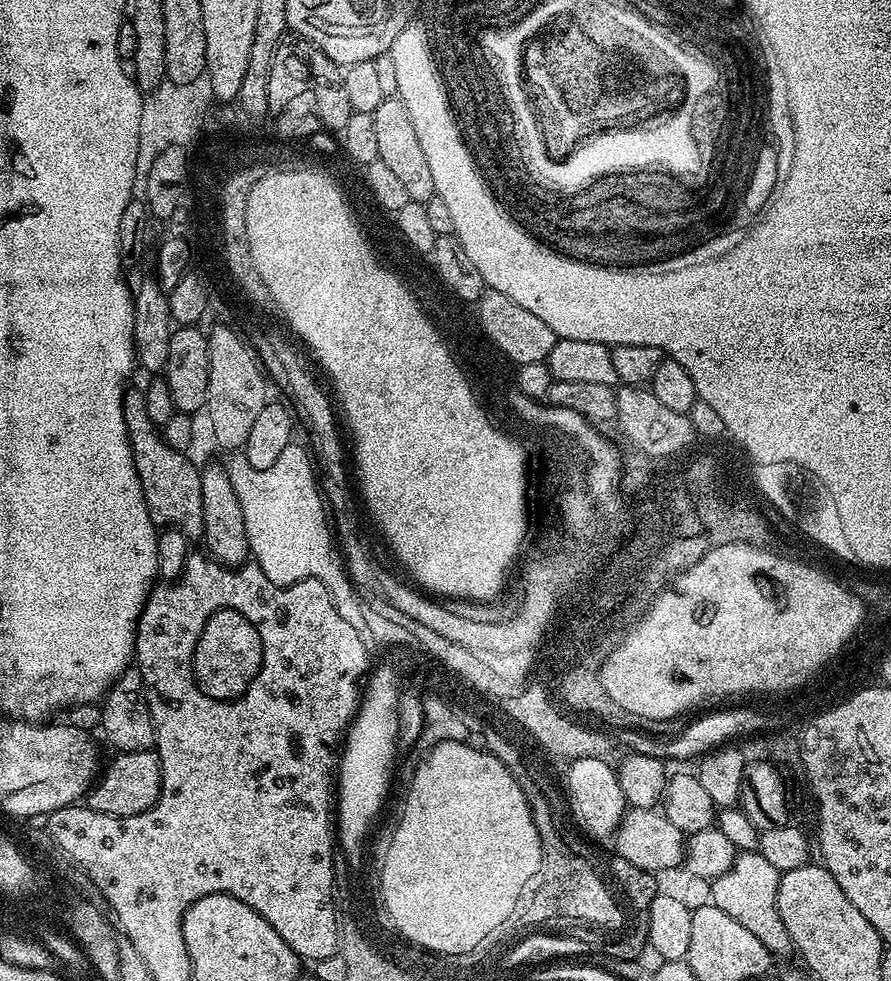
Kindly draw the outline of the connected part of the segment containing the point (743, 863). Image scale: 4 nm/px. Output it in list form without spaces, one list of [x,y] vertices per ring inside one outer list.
[[[759,850],[750,852],[737,851],[734,862],[726,874],[722,874],[717,880],[712,881],[712,899],[711,904],[718,910],[730,914],[734,922],[742,922],[762,946],[772,953],[773,957],[784,958],[787,952],[793,951],[792,939],[782,926],[782,914],[778,914],[778,886],[782,873],[774,870],[766,858],[762,858]]]

